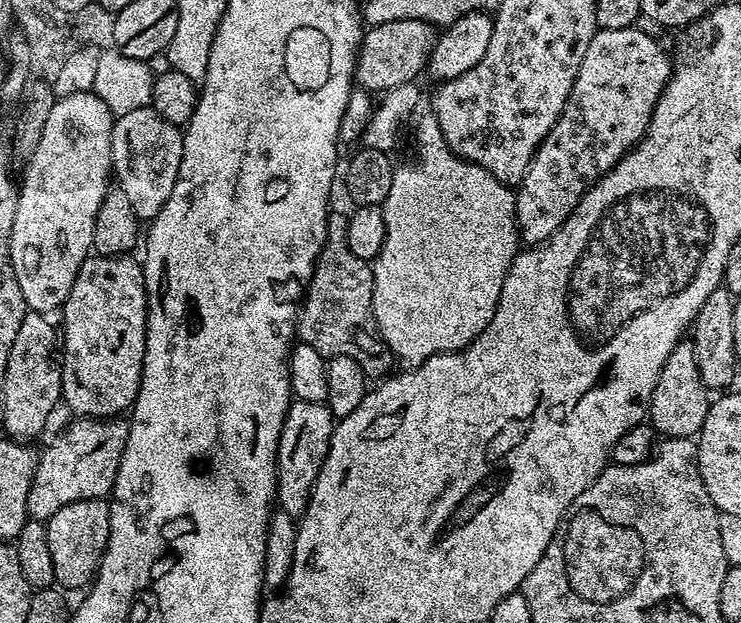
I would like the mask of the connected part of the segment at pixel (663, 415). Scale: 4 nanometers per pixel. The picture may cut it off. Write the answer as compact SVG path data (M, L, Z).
M688 342L676 344L674 350L670 350L670 358L666 358L666 366L662 366L658 374L658 382L654 386L652 400L648 404L647 415L653 429L659 435L661 432L661 437L664 438L695 437L706 422L709 403L710 392L700 380L693 345Z

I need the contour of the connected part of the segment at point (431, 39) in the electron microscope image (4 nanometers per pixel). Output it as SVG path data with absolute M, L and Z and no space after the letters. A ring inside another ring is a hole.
M394 19L369 27L361 37L357 52L357 83L370 92L385 92L413 83L418 78L416 76L427 69L437 35L435 27L428 20L422 19Z

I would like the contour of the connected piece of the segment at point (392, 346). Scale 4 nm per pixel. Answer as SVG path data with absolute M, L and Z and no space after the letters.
M425 114L417 122L416 140L420 143L416 148L416 161L413 164L399 165L396 168L394 182L390 186L390 194L384 199L382 207L386 218L386 242L372 264L372 277L374 278L372 309L376 319L376 331L380 333L381 340L387 344L393 357L399 363L401 360L408 368L417 368L419 364L426 362L431 356L437 356L443 352L461 351L486 330L486 326L494 318L498 298L502 294L502 286L506 282L508 271L518 251L516 198L513 189L509 185L498 182L498 178L494 178L482 166L471 164L468 160L453 154L442 138L442 130L438 126L435 116Z

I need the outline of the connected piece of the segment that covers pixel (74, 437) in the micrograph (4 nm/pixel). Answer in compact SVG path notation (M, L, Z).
M76 418L73 424L61 436L56 436L48 444L48 449L39 455L36 463L36 474L32 479L28 514L33 520L48 521L62 506L70 506L70 502L98 500L107 497L118 478L122 454L128 441L127 423L120 418Z

